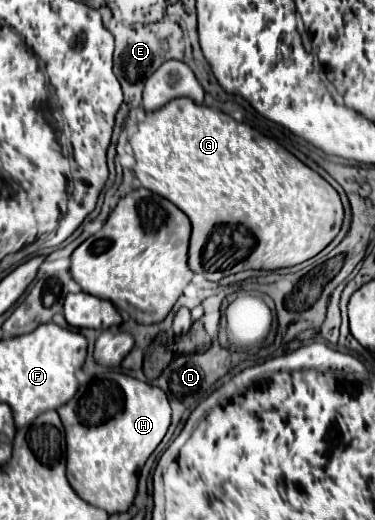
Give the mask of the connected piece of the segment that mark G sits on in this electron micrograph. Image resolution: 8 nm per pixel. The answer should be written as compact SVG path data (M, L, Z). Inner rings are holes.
M174 99L168 105L164 105L162 109L154 111L154 113L148 113L146 119L142 123L138 123L138 131L130 137L130 145L132 145L134 157L136 157L134 175L140 179L142 187L146 187L152 193L158 193L160 197L164 197L164 199L172 201L174 205L178 205L180 211L184 211L188 215L188 219L192 221L188 265L190 265L190 269L194 273L204 275L208 281L220 281L226 275L232 275L232 273L238 273L238 271L246 271L246 269L266 269L266 271L272 271L272 269L284 269L284 267L300 265L300 263L312 259L314 255L318 255L338 235L338 231L342 227L344 207L342 207L338 191L326 179L322 179L316 171L306 167L300 159L296 159L290 151L286 151L274 139L262 135L260 131L256 131L254 127L250 127L246 123L234 121L230 115L226 115L222 111L214 111L210 107L196 105L190 99Z

